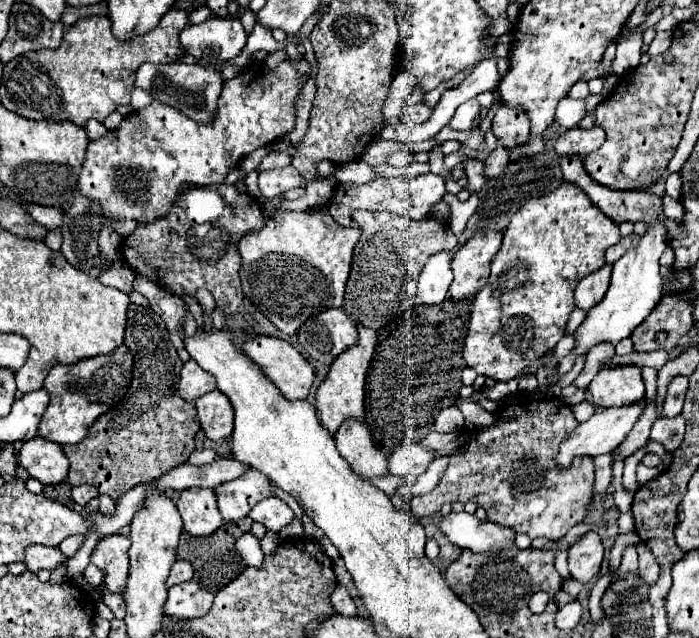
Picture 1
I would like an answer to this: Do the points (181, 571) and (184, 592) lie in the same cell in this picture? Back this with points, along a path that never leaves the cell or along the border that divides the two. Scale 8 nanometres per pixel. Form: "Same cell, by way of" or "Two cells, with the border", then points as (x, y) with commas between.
Two cells, with the border (168, 588), (174, 587), (179, 583), (186, 583), (187, 581), (192, 580)

